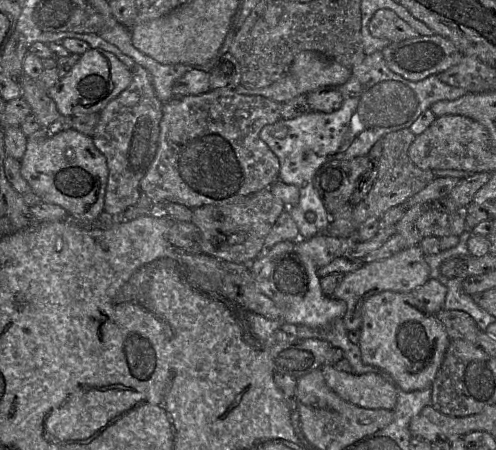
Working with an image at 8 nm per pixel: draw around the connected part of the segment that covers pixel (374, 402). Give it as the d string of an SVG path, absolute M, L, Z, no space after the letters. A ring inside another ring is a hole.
M323 365L321 371L327 386L343 400L366 409L391 410L397 402L397 385L392 385L376 373L353 374L339 371L333 365Z

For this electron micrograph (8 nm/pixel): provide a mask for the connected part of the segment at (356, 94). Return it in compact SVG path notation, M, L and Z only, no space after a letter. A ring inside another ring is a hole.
M382 52L365 55L363 61L351 69L351 76L339 90L342 104L337 110L331 113L310 111L293 119L279 119L264 126L259 133L259 138L279 160L278 181L295 185L299 190L298 203L286 211L296 223L300 239L324 233L330 223L330 214L312 182L320 166L332 160L366 156L376 141L390 132L409 128L433 103L455 100L467 93L463 88L442 82L437 75L415 82L406 80L388 68ZM280 129L286 129L286 135L277 139L274 132Z

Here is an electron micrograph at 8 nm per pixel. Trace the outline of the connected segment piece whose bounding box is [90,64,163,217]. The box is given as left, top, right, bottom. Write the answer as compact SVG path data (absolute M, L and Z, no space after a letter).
M136 64L131 70L128 87L98 113L98 122L90 137L94 147L104 156L108 168L102 212L105 217L118 217L138 201L140 180L157 150L162 107L163 103L153 88L151 74Z

